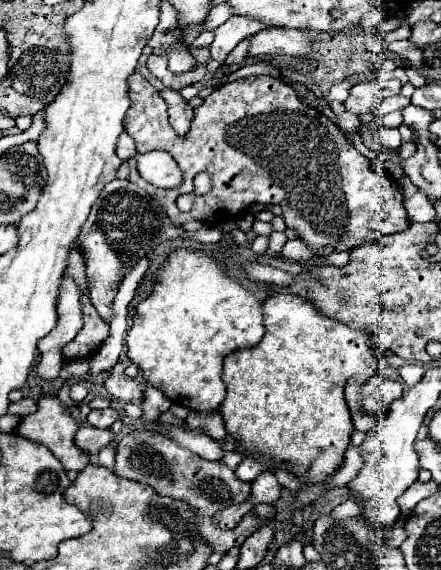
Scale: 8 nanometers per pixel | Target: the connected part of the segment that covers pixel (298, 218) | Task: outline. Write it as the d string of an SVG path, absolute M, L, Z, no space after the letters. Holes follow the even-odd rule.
M139 72L129 78L129 96L131 108L123 120L125 132L135 140L137 152L151 150L167 150L173 160L179 164L183 172L183 184L171 190L157 188L147 184L135 166L135 158L129 164L129 182L143 188L151 198L155 198L167 212L169 220L175 226L181 226L189 220L201 220L211 224L211 218L237 218L241 210L259 202L259 204L279 204L283 208L283 218L291 230L297 232L297 238L303 240L317 256L325 256L331 252L353 250L357 246L375 244L379 238L397 234L409 226L407 212L403 208L403 194L399 192L397 182L373 170L369 158L359 154L355 146L345 138L345 134L317 108L311 108L303 100L297 98L295 90L289 84L283 84L271 76L251 76L243 80L235 80L213 90L201 106L195 108L195 118L191 122L191 130L187 136L177 136L167 118L167 102L161 94L145 80ZM199 172L207 172L211 176L211 190L193 200L193 208L189 212L181 212L177 208L177 198L181 194L193 192L193 178ZM375 212L387 212L385 220L375 220Z

